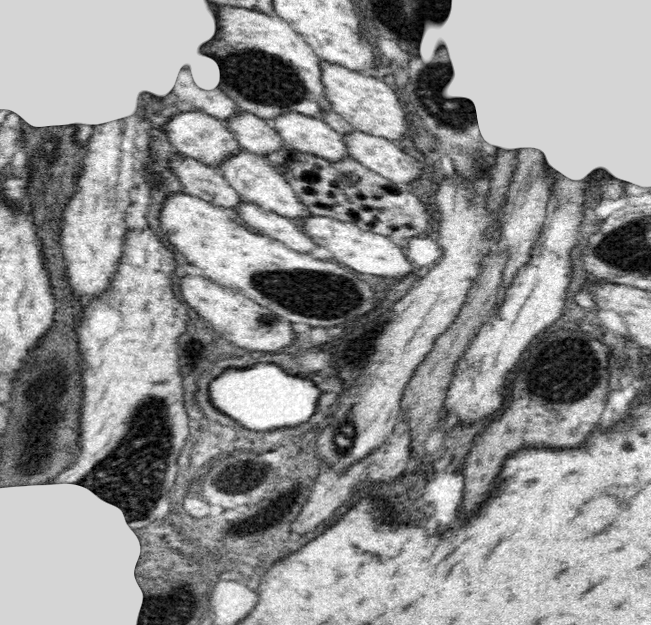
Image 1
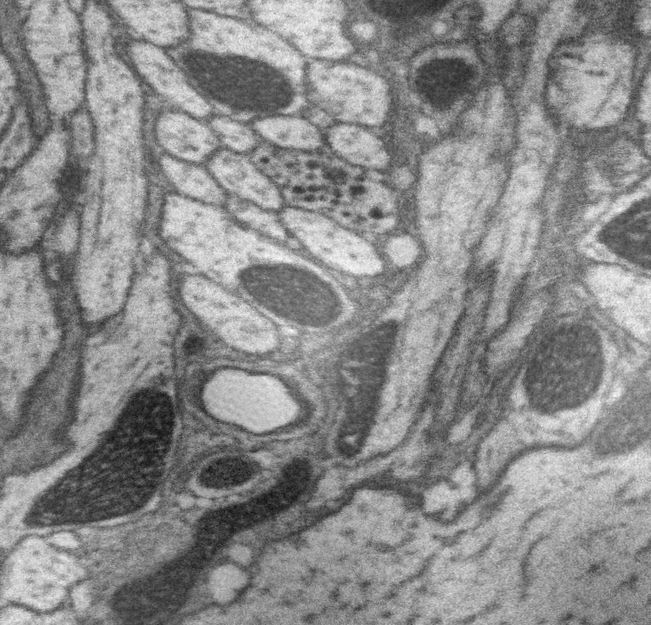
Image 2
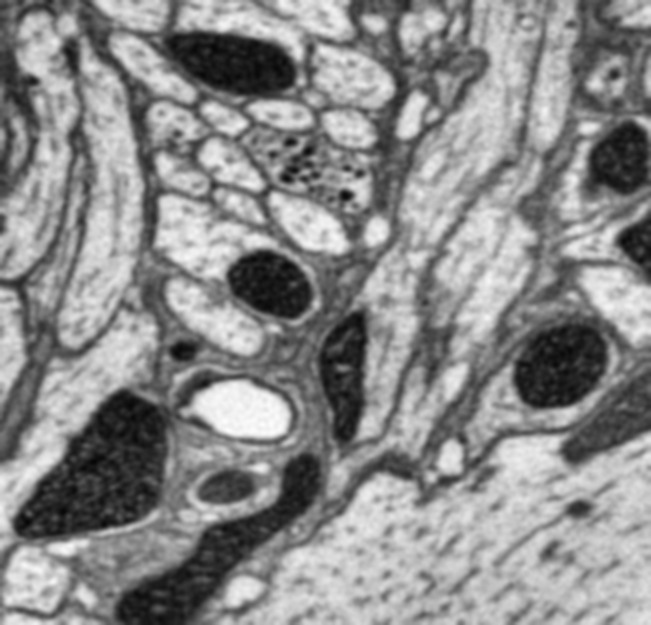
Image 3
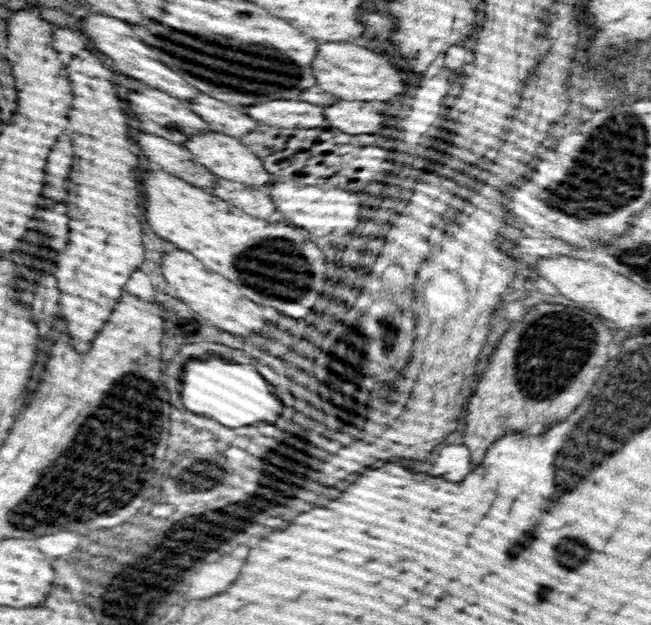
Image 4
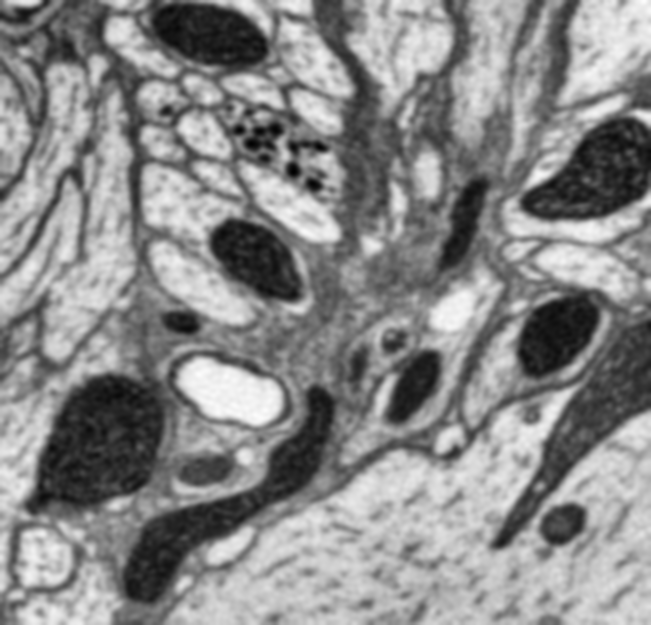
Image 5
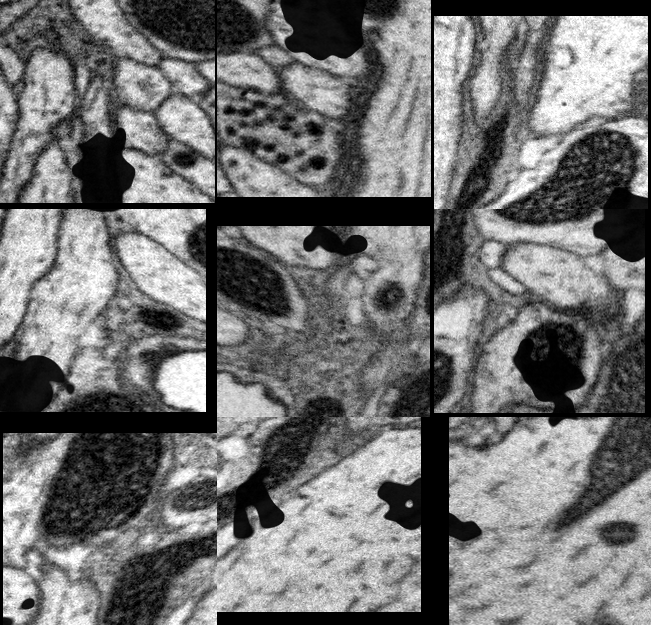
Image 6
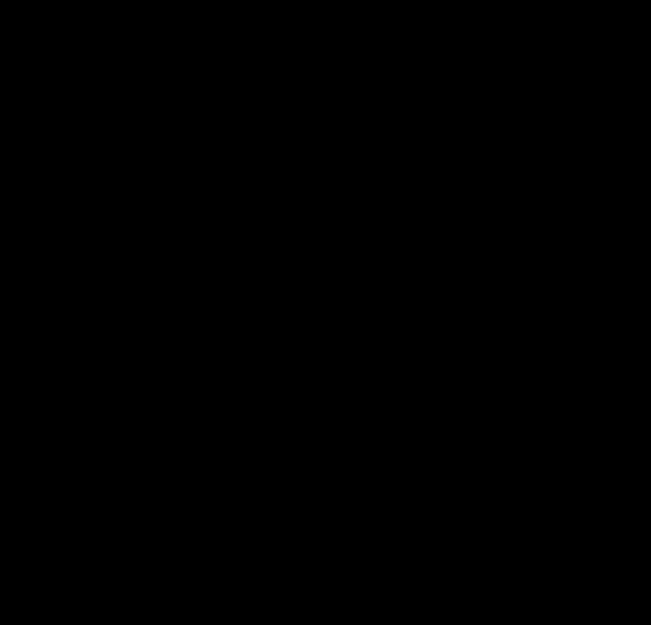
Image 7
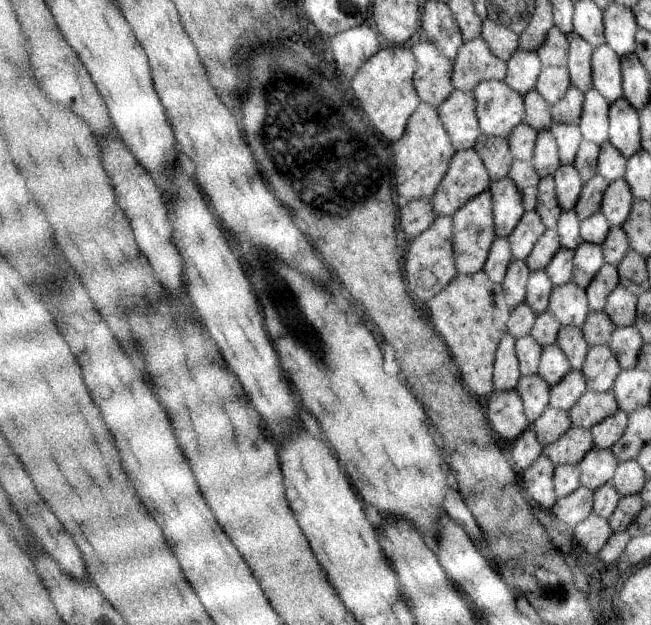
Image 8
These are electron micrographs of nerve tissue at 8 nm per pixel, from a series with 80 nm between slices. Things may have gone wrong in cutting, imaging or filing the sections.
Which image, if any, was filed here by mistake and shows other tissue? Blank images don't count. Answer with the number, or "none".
8

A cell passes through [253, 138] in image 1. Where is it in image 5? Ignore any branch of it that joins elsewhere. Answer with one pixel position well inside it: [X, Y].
[205, 93]

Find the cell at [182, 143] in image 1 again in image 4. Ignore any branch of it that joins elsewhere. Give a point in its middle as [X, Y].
[164, 116]

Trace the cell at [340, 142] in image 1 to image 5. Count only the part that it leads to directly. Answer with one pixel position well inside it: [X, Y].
[259, 91]

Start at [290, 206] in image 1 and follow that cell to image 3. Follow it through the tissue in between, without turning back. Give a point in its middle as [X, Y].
[229, 164]

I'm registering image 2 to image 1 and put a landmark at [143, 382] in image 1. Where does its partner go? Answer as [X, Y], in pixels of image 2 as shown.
[146, 383]

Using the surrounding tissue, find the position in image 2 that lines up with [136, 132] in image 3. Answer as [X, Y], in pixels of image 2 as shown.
[140, 128]

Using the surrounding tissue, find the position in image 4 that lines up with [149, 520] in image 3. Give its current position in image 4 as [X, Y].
[135, 513]

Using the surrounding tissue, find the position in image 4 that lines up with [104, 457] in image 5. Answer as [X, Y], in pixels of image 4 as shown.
[104, 464]

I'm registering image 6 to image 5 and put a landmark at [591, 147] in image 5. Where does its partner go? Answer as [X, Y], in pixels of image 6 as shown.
[572, 161]

